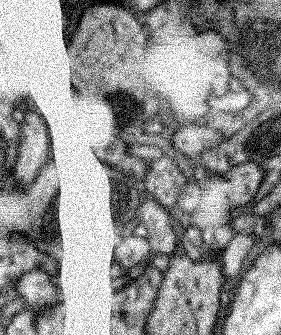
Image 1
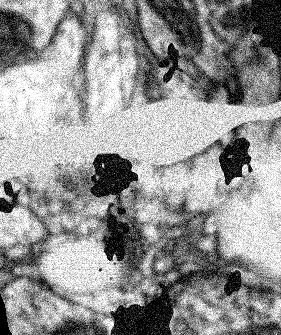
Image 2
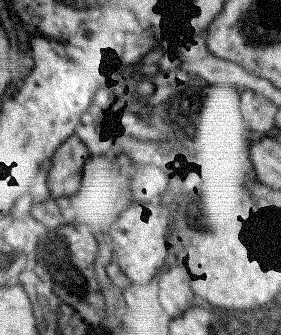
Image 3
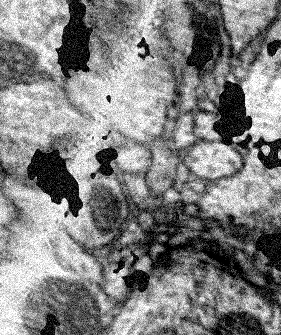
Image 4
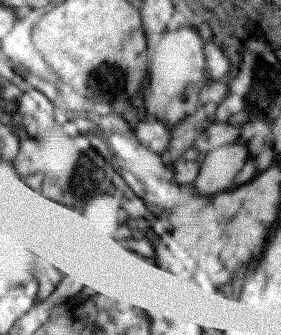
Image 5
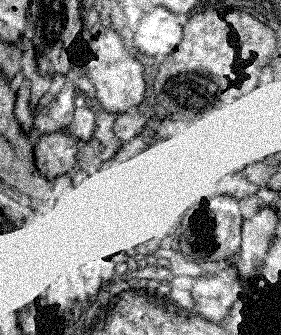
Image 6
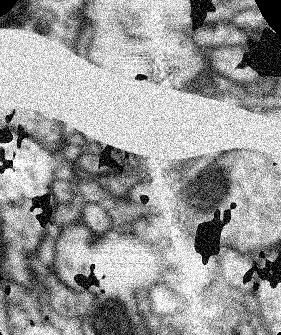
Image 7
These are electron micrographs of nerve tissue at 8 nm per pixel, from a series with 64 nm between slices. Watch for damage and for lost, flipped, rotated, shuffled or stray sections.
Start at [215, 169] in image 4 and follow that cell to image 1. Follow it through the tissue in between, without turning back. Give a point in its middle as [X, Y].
[238, 187]

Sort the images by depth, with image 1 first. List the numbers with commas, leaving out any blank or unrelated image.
1, 7, 5, 3, 2, 6, 4

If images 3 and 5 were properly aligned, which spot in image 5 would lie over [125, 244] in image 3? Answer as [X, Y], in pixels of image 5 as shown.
[189, 87]

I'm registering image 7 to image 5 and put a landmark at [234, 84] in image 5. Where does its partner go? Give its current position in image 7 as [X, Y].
[141, 306]

